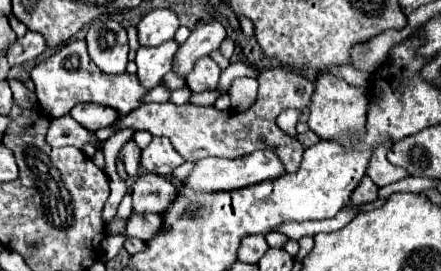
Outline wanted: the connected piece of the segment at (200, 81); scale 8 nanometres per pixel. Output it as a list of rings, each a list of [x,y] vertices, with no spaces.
[[[202,57],[194,63],[194,69],[186,75],[186,85],[194,93],[202,93],[214,89],[218,85],[218,77],[220,77],[220,67],[210,57]]]

